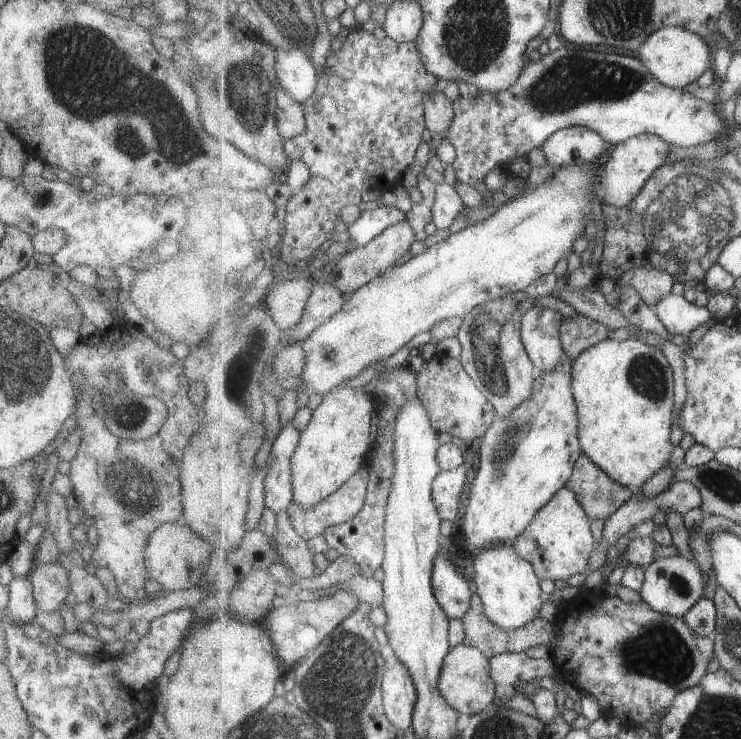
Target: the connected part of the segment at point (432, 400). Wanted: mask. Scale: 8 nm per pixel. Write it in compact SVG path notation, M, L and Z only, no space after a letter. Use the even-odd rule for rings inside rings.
M435 352L430 361L423 362L419 378L419 398L429 411L433 426L440 432L448 432L465 442L479 442L493 422L496 412L493 404L477 388L475 380L465 370L461 358L452 358L444 352Z

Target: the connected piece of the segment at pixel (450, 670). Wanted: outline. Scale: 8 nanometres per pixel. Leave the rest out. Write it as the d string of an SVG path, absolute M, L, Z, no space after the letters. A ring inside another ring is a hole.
M467 643L452 646L445 657L444 669L441 670L441 694L461 712L465 719L483 712L496 697L496 682L493 680L490 659L477 646Z

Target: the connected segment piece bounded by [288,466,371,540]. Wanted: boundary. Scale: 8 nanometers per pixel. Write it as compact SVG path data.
M361 467L335 494L331 494L331 496L325 498L323 502L319 502L317 506L313 506L313 508L305 510L303 506L299 506L297 502L292 501L289 504L288 512L299 536L303 540L309 540L320 535L325 536L326 530L329 527L347 522L355 514L359 514L359 510L363 508L368 497L370 471L368 467Z

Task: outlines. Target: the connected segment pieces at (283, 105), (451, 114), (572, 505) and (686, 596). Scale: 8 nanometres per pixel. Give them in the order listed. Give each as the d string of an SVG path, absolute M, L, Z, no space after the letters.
M279 86L277 126L281 132L281 138L285 141L295 138L305 132L306 114L303 104L297 104L283 86Z
M435 90L425 100L425 106L426 128L437 136L443 136L443 141L447 141L447 132L456 116L454 102L451 102L442 90Z
M563 486L533 518L528 529L514 542L517 552L532 562L541 579L567 580L585 572L587 560L596 549L597 540L591 530L591 519L571 488Z
M679 554L672 557L656 557L653 563L646 568L646 579L640 596L657 612L673 615L674 617L685 616L695 603L703 597L705 592L705 578L699 568L699 564L691 563Z

